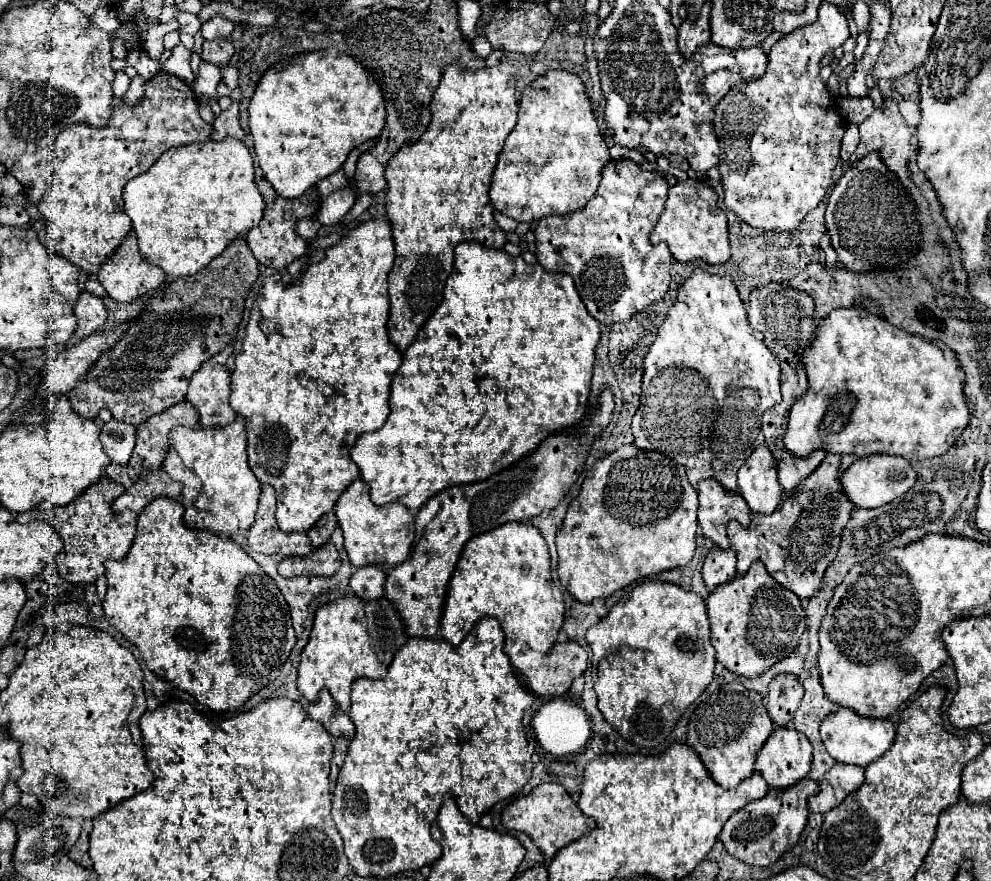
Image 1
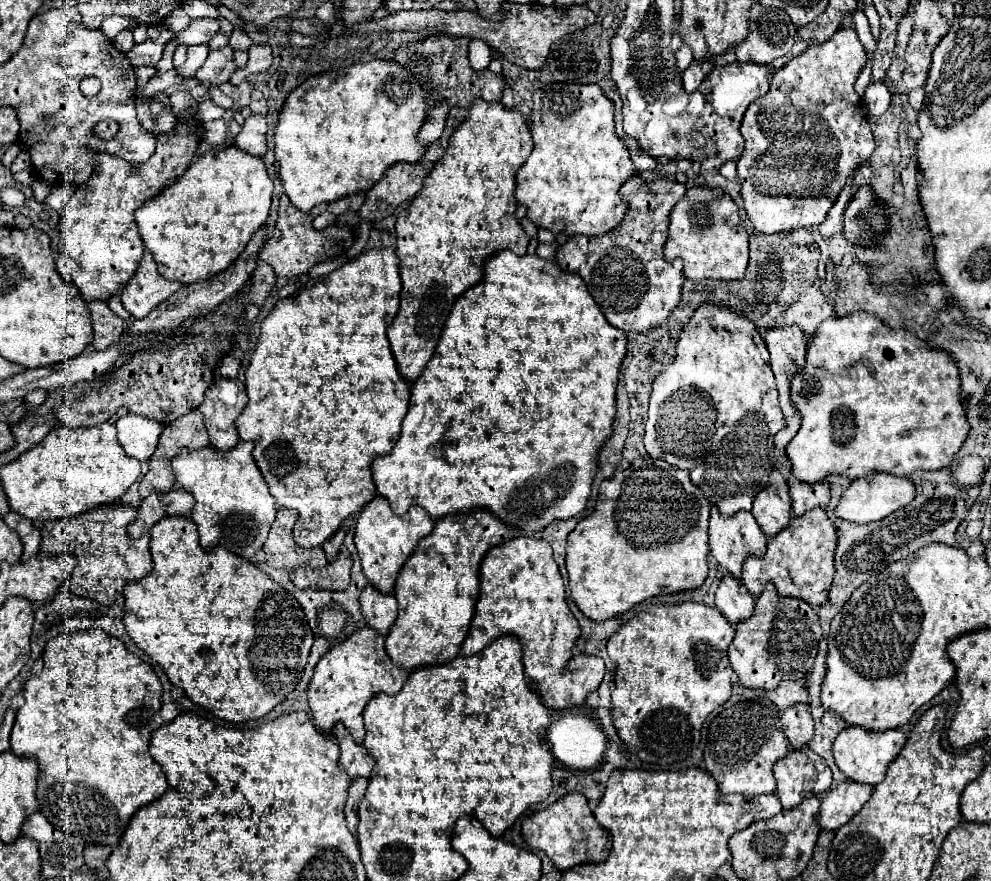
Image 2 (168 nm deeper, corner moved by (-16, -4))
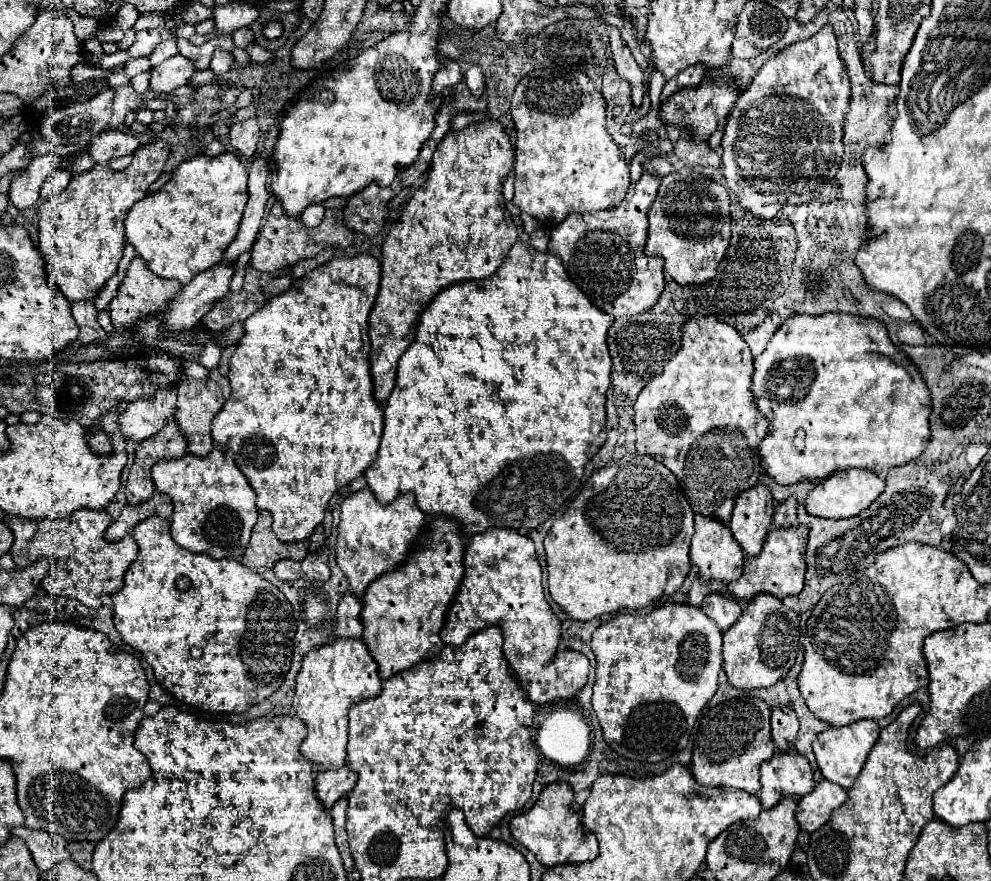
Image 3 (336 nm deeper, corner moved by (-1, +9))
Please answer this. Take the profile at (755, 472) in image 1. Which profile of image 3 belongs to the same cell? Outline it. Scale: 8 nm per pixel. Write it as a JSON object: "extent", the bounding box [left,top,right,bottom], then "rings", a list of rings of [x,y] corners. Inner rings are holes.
{"extent":[729,485,775,557],"rings":[[[757,485],[737,497],[729,529],[747,557],[753,557],[761,551],[771,529],[773,511],[775,501],[765,485]]]}

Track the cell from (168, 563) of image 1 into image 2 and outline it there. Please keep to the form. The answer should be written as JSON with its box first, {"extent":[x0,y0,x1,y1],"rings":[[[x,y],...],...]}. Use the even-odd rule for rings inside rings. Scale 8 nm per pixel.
{"extent":[124,516,314,722],"rings":[[[168,516],[164,520],[160,520],[158,524],[152,526],[150,530],[150,552],[152,552],[152,560],[154,560],[154,568],[148,576],[144,576],[142,580],[136,582],[128,582],[124,588],[124,626],[130,632],[130,638],[152,658],[156,660],[162,670],[166,672],[166,676],[170,678],[170,682],[174,686],[184,688],[184,692],[200,706],[208,708],[214,716],[224,718],[228,722],[246,722],[246,720],[254,720],[254,718],[262,718],[266,716],[274,706],[278,706],[298,684],[300,674],[308,662],[308,652],[310,646],[314,642],[314,634],[308,626],[308,622],[304,620],[304,612],[298,604],[298,600],[290,594],[284,592],[276,582],[272,582],[272,578],[268,574],[264,574],[256,564],[252,564],[250,560],[244,560],[224,548],[210,548],[204,550],[200,548],[200,540],[198,540],[198,532],[196,532],[196,524],[192,518],[186,516]]]}

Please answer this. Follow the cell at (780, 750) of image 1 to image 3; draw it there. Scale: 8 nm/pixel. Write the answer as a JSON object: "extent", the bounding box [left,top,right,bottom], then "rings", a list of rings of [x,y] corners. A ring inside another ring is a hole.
{"extent":[759,753,813,809],"rings":[[[775,753],[771,761],[761,765],[759,801],[763,809],[775,807],[783,797],[801,799],[813,787],[811,767],[797,753]]]}

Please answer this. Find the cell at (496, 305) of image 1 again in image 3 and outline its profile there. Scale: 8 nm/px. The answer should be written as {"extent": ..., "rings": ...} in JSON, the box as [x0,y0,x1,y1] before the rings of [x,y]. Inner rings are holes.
{"extent":[365,241,613,535],"rings":[[[517,241],[511,247],[495,275],[479,281],[463,281],[437,293],[437,297],[429,303],[429,307],[421,315],[415,343],[399,359],[395,389],[389,395],[383,409],[385,425],[379,455],[373,461],[373,465],[365,471],[365,479],[371,491],[375,493],[377,501],[387,505],[399,495],[413,491],[417,495],[417,505],[423,513],[431,517],[445,515],[457,519],[457,523],[463,529],[463,535],[483,533],[491,527],[513,529],[521,531],[521,535],[529,535],[535,527],[545,523],[577,491],[581,477],[585,473],[585,465],[607,441],[605,393],[611,383],[611,357],[605,337],[611,323],[613,317],[605,315],[603,311],[597,311],[597,307],[593,307],[593,303],[583,295],[583,291],[577,289],[577,285],[569,279],[557,255],[551,255],[549,251],[541,253],[533,249],[529,243],[525,245],[523,241]]]}

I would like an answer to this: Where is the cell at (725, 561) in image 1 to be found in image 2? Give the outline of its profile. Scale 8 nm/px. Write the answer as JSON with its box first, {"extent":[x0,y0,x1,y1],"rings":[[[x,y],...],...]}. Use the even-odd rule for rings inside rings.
{"extent":[716,574,754,624],"rings":[[[726,574],[716,590],[716,608],[728,618],[730,624],[736,624],[752,614],[754,596],[740,580],[736,580],[732,574]]]}

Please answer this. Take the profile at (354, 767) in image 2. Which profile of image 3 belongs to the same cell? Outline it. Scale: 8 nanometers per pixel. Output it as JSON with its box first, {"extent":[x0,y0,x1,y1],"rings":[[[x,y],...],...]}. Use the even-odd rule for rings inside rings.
{"extent":[315,765,357,811],"rings":[[[345,765],[339,771],[325,771],[315,775],[315,795],[321,801],[321,805],[331,811],[335,801],[349,797],[349,793],[355,787],[357,775]]]}

